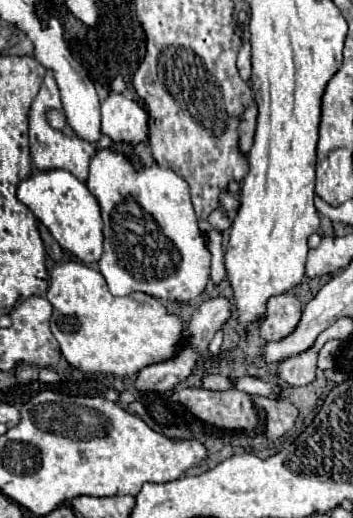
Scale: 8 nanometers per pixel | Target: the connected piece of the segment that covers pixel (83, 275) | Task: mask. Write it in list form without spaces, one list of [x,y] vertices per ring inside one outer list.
[[[79,261],[53,267],[47,299],[53,305],[51,333],[67,363],[79,371],[125,377],[177,353],[181,341],[181,319],[177,315],[167,313],[155,297],[145,293],[113,297],[101,273]]]

